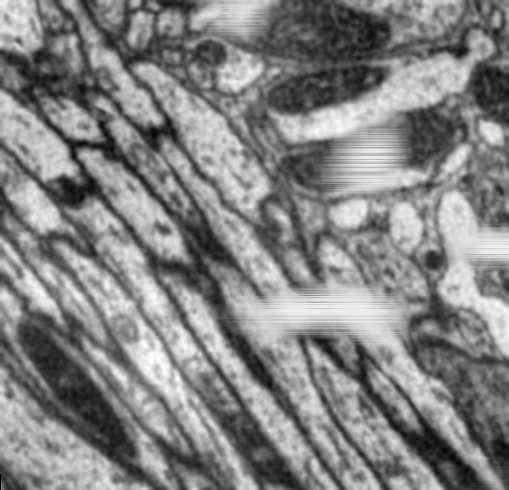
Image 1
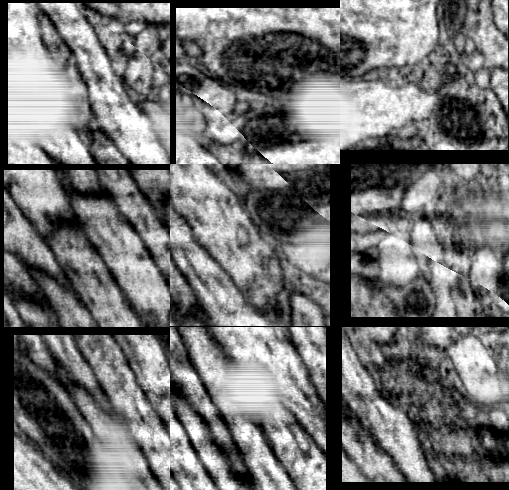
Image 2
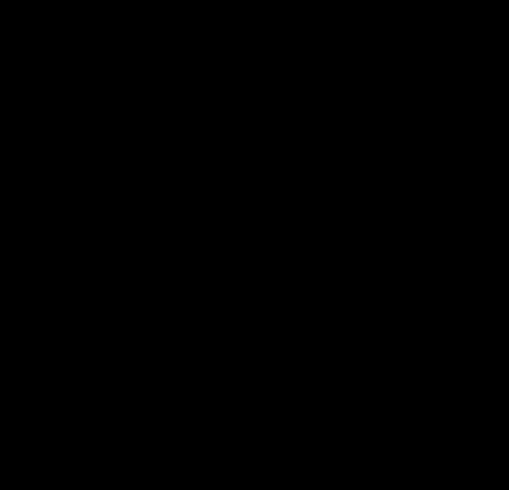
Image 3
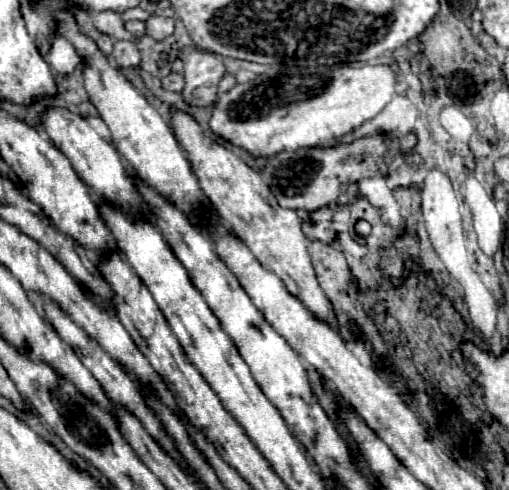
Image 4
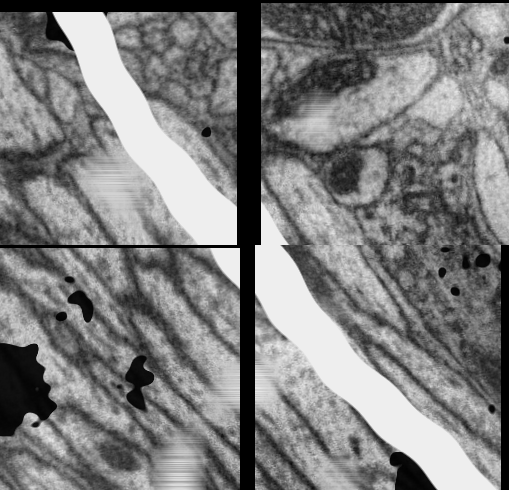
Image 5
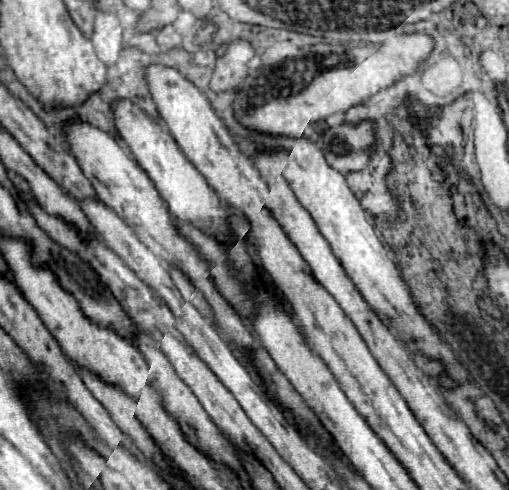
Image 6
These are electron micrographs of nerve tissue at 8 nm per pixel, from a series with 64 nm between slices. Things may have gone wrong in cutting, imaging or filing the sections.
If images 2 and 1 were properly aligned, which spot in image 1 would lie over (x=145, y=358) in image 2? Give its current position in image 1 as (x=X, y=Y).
(x=179, y=337)

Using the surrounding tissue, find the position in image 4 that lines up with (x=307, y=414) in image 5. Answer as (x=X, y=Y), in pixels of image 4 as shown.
(x=278, y=403)

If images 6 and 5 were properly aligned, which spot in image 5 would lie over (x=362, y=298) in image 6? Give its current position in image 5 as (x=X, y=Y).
(x=367, y=326)

